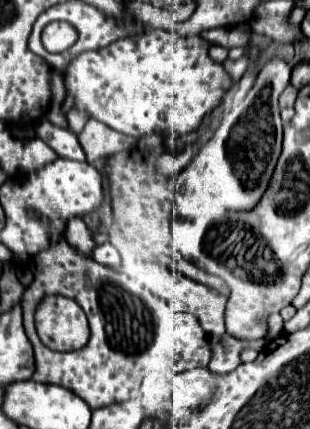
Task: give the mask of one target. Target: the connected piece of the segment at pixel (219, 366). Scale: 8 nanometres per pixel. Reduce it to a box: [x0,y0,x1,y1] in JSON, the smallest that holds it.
[209,337,265,373]

